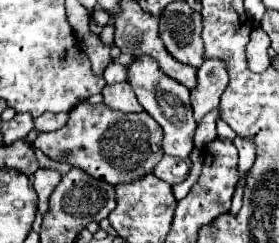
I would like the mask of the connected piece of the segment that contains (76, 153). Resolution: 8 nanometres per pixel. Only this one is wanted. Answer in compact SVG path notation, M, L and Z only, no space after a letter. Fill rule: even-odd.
M78 104L70 112L70 120L64 128L54 132L40 134L32 146L42 150L48 158L58 160L64 152L70 154L70 166L86 170L92 178L104 180L108 184L124 184L134 182L148 172L154 170L154 166L162 158L162 138L164 132L160 124L148 114L148 112L136 112L136 114L124 114L118 110L110 110L106 104ZM128 156L132 162L128 162Z

